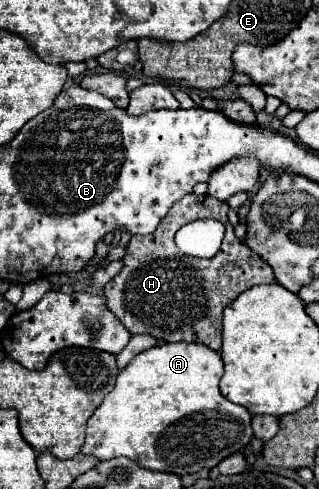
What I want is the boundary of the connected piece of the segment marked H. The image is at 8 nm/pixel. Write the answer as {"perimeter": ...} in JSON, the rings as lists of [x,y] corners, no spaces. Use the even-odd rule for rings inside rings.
{"perimeter":[[[188,194],[186,198],[180,198],[172,208],[170,214],[160,222],[158,230],[154,234],[146,236],[133,235],[126,246],[126,256],[122,258],[122,270],[104,286],[106,306],[108,310],[126,326],[130,334],[152,334],[158,340],[164,342],[198,342],[206,344],[208,348],[220,350],[222,346],[222,310],[238,298],[244,290],[256,286],[256,284],[272,284],[274,274],[272,268],[244,242],[240,242],[234,234],[234,226],[228,222],[228,210],[230,206],[226,202],[220,202],[216,198]],[[198,218],[212,218],[220,220],[226,226],[226,236],[222,242],[222,248],[218,254],[210,260],[192,258],[184,254],[174,254],[174,234],[180,226],[198,220]]]}

